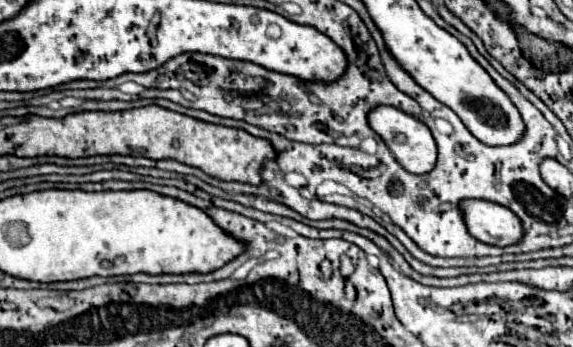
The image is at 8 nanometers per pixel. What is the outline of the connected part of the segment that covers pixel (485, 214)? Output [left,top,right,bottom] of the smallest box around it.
[458,199,524,247]

